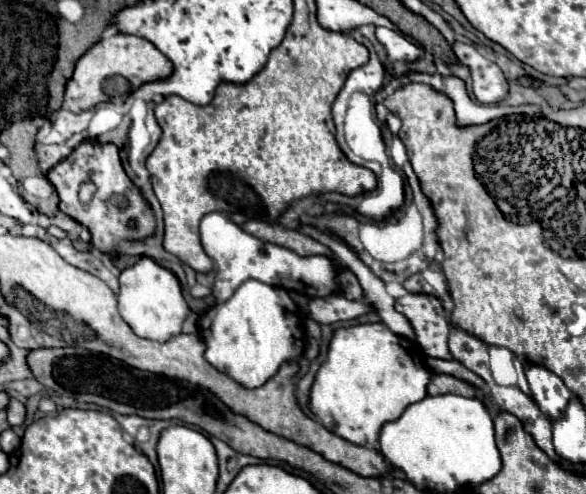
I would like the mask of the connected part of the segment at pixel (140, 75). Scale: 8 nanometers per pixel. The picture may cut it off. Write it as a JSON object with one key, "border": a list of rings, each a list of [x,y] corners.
{"border":[[[117,33],[113,37],[97,41],[93,47],[87,49],[85,55],[79,57],[79,61],[75,63],[75,73],[65,89],[65,105],[71,111],[79,113],[103,101],[123,103],[141,85],[163,81],[171,73],[171,61],[151,41],[129,33]]]}

